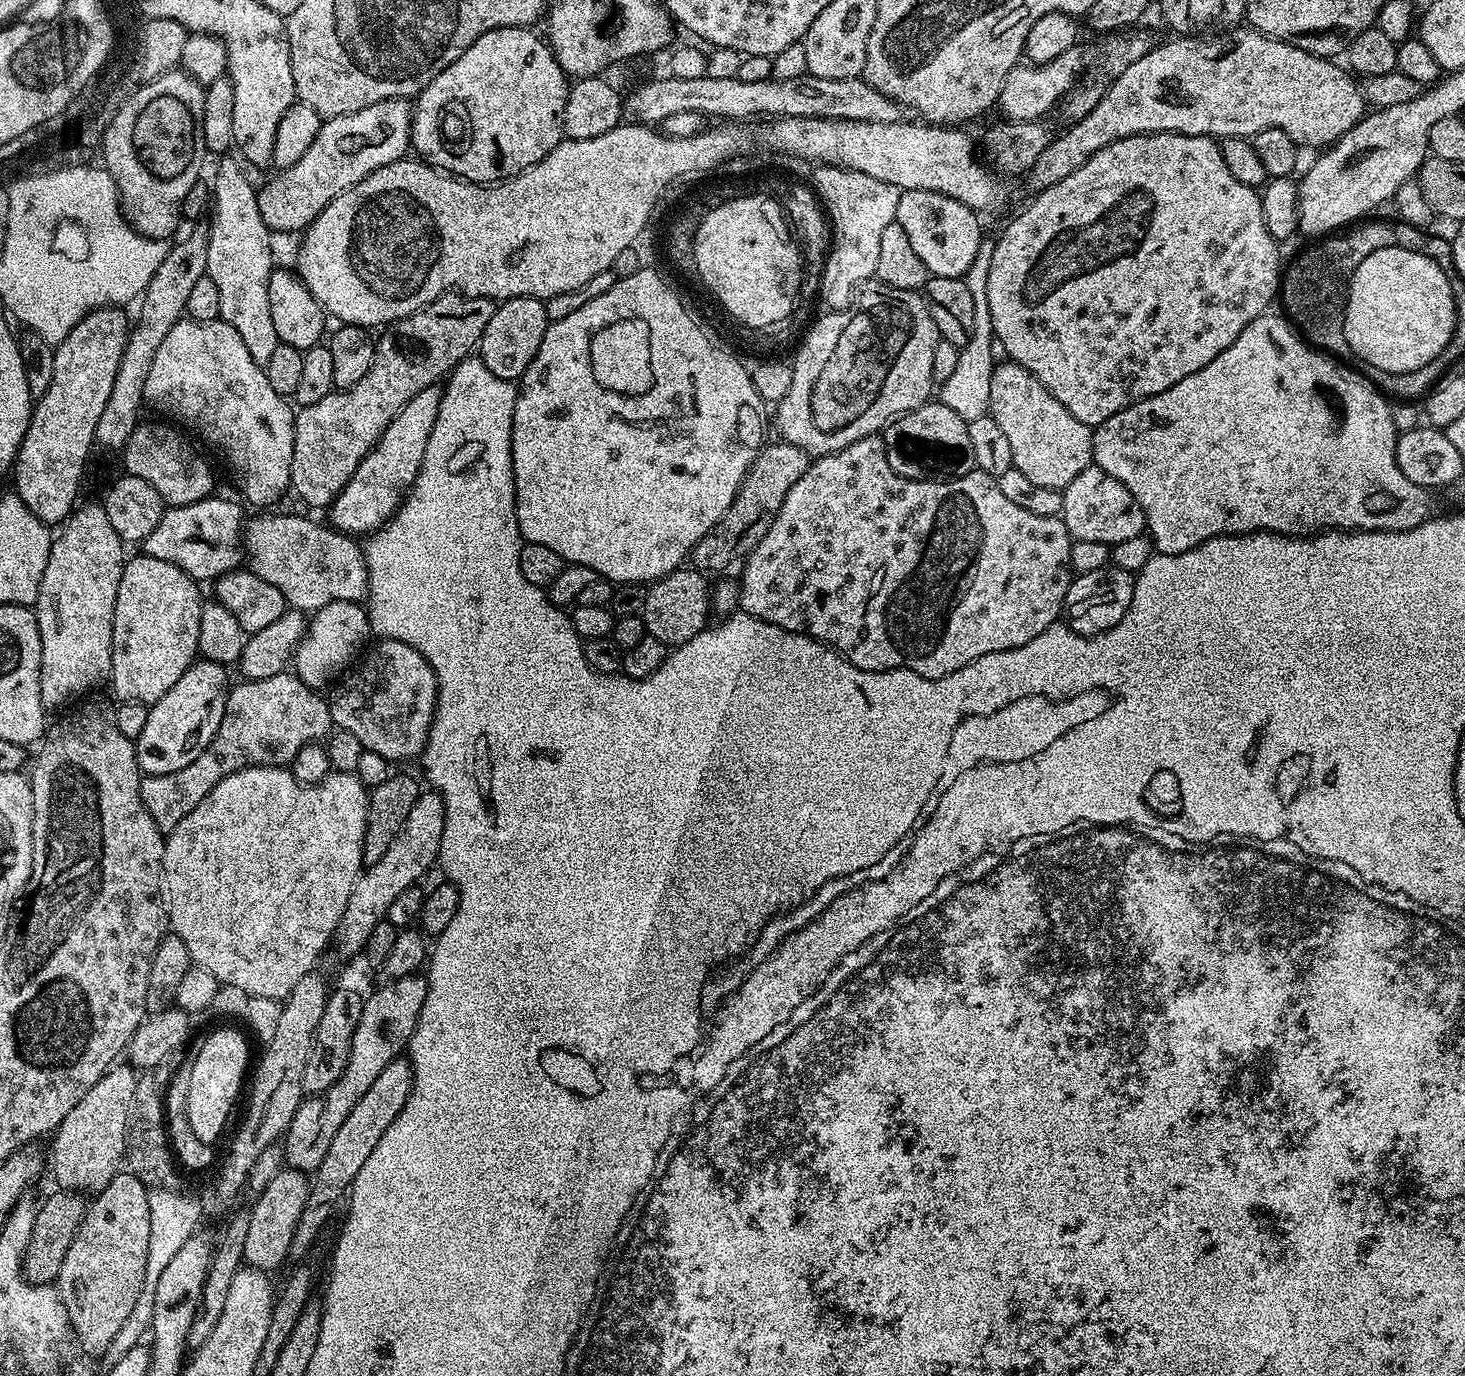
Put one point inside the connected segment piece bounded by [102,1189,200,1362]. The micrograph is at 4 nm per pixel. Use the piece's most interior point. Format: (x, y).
(174, 1217)

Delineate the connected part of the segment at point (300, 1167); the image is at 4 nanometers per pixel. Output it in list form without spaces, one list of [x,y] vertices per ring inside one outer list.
[[[417,974],[390,980],[379,986],[381,988],[377,992],[367,993],[364,996],[362,1018],[358,1018],[358,1030],[354,1030],[346,1070],[342,1070],[338,1082],[334,1082],[334,1086],[330,1086],[330,1090],[317,1092],[301,1100],[288,1131],[284,1133],[282,1151],[287,1167],[295,1168],[296,1171],[305,1174],[315,1172],[318,1162],[322,1162],[322,1158],[326,1158],[326,1149],[330,1147],[330,1141],[334,1139],[334,1134],[338,1134],[342,1122],[346,1122],[350,1110],[354,1110],[354,1102],[358,1102],[358,1098],[362,1098],[362,1094],[366,1094],[366,1090],[370,1090],[370,1085],[377,1080],[378,1074],[382,1074],[382,1070],[386,1070],[386,1066],[390,1066],[392,1060],[401,1059],[402,1053],[407,1049],[408,1039],[414,1034],[416,1023],[422,1014],[422,1002],[426,1002],[428,981],[423,975]]]

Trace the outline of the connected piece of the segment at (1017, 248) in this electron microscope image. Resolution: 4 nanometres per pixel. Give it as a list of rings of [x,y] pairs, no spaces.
[[[1153,132],[1150,136],[1122,138],[1098,150],[1074,174],[1062,178],[1054,186],[1035,193],[1033,200],[1009,222],[1001,236],[995,237],[994,258],[990,258],[990,278],[986,278],[986,302],[990,306],[990,322],[995,339],[1004,347],[1009,361],[1021,364],[1078,422],[1095,426],[1114,414],[1126,410],[1147,396],[1170,390],[1174,382],[1190,378],[1194,370],[1202,370],[1206,362],[1214,362],[1254,322],[1269,311],[1268,303],[1277,299],[1282,288],[1282,263],[1278,242],[1266,230],[1262,218],[1260,192],[1246,186],[1230,174],[1222,158],[1219,143],[1210,136],[1183,136],[1173,132]]]

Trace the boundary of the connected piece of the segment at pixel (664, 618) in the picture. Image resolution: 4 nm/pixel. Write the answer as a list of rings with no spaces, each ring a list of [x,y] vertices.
[[[681,566],[655,581],[648,588],[646,606],[643,610],[644,631],[658,638],[658,642],[669,646],[679,646],[690,642],[698,633],[703,632],[709,623],[708,612],[712,608],[712,594],[709,577],[691,567]]]

